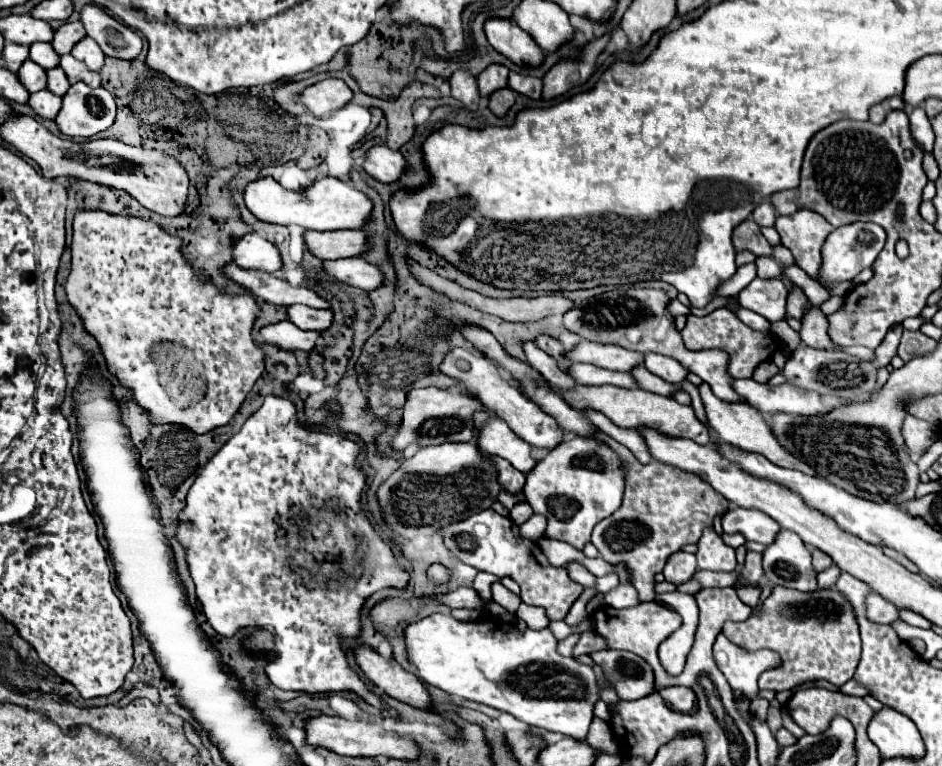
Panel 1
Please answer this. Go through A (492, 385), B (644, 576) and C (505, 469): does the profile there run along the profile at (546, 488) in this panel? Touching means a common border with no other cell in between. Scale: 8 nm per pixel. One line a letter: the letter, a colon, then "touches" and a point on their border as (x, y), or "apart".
A: touches (558, 443)
B: touches (623, 489)
C: touches (524, 483)

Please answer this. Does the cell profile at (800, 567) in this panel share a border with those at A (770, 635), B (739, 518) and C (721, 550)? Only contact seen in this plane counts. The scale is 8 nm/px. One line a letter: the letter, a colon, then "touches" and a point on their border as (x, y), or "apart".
A: touches (794, 588)
B: touches (774, 538)
C: apart

